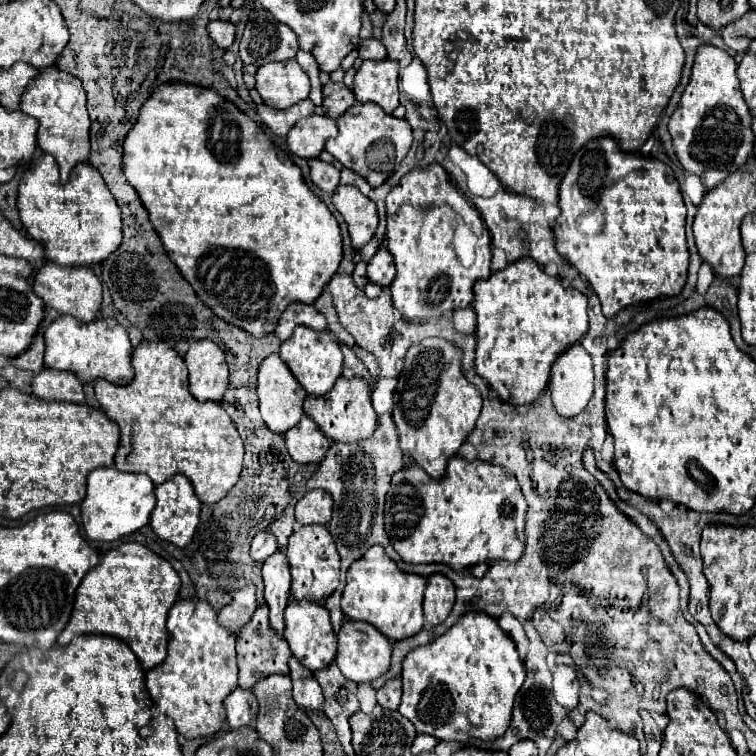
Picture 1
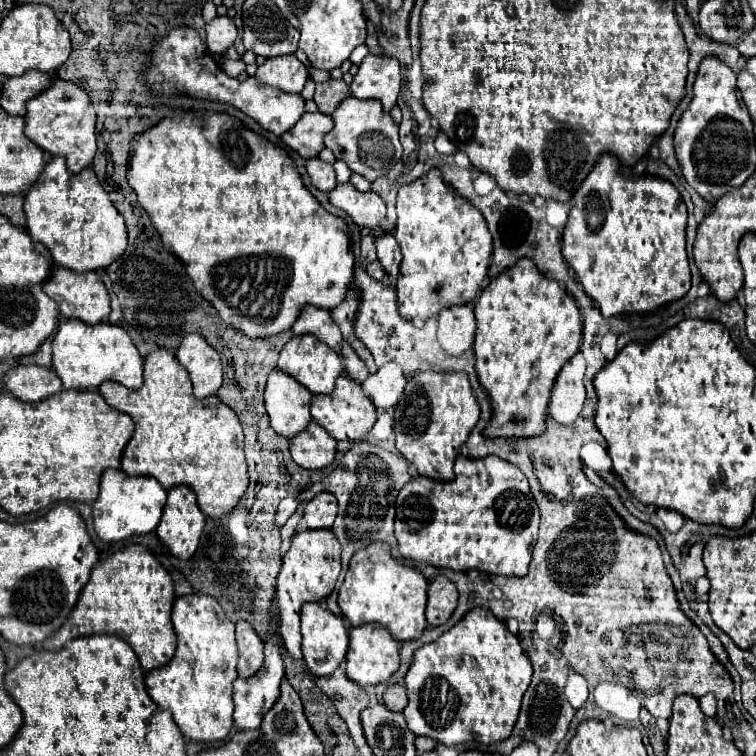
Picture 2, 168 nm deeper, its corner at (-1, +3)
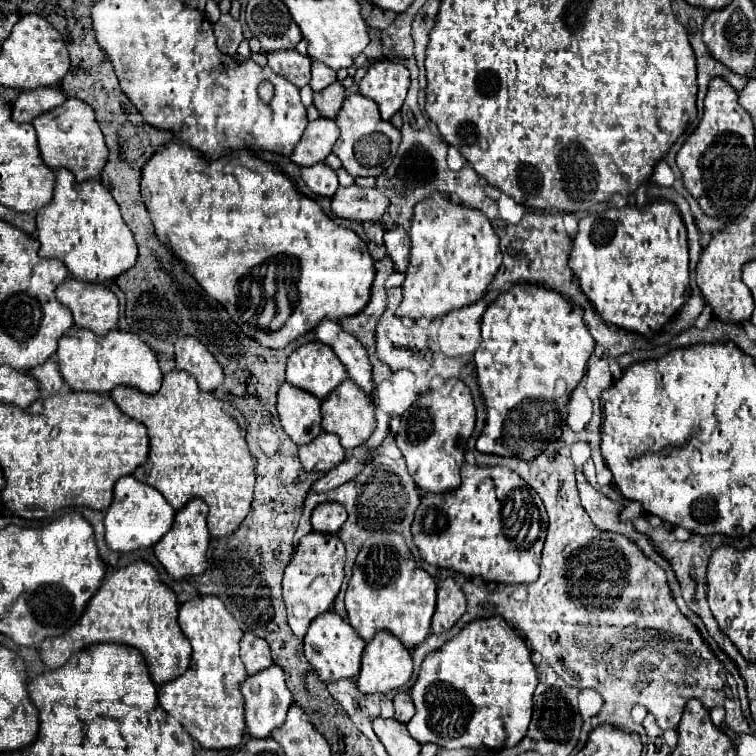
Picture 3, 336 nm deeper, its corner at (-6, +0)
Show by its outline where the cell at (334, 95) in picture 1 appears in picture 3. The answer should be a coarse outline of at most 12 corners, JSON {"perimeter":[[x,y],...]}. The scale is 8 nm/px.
{"perimeter":[[340,82],[314,94],[324,118],[340,112],[346,94]]}

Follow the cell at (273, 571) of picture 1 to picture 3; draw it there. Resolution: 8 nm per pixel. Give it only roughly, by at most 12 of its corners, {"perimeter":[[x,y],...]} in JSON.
{"perimeter":[[278,664],[240,686],[250,736],[268,738],[292,704]]}

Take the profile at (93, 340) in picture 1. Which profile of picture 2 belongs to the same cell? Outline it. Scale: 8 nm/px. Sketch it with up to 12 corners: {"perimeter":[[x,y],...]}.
{"perimeter":[[63,321],[53,369],[65,389],[143,385],[127,331]]}

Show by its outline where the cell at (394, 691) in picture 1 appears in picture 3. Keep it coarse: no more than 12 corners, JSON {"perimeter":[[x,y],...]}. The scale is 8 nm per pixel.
{"perimeter":[[406,692],[394,696],[394,718],[406,722],[414,716],[412,698]]}

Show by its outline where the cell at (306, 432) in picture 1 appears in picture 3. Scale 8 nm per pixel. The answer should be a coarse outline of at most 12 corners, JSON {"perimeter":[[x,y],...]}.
{"perimeter":[[320,432],[298,448],[308,472],[330,472],[344,460],[336,434]]}

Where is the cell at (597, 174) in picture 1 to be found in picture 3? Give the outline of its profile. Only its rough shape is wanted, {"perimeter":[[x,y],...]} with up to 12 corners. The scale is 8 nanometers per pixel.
{"perimeter":[[674,202],[582,218],[570,268],[606,322],[654,336],[690,298]]}

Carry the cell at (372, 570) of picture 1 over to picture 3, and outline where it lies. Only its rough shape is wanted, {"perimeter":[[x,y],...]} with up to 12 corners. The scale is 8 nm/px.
{"perimeter":[[400,536],[368,538],[346,590],[350,626],[406,648],[430,634],[436,582]]}

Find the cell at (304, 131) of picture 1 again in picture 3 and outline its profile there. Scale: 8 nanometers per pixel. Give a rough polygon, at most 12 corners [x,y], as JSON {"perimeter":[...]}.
{"perimeter":[[336,122],[306,126],[290,158],[298,166],[324,162],[338,138]]}

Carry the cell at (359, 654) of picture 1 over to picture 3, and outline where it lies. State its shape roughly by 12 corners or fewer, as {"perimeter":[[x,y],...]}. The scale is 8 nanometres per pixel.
{"perimeter":[[390,632],[366,644],[356,678],[386,694],[412,676],[410,650]]}

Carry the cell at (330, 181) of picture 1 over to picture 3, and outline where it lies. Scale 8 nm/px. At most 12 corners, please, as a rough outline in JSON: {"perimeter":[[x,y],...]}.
{"perimeter":[[324,162],[302,168],[302,180],[314,194],[332,198],[336,172]]}

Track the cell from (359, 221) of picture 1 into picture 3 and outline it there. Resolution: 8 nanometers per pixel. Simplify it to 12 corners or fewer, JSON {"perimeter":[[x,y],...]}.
{"perimeter":[[338,188],[332,212],[362,224],[380,222],[388,198],[376,188]]}

